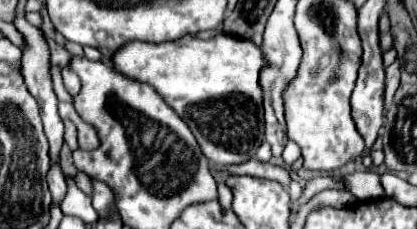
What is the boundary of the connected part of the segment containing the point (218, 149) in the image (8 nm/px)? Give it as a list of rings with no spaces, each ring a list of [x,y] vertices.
[[[219,29],[159,45],[135,41],[113,57],[113,65],[123,75],[155,87],[165,103],[189,125],[213,165],[245,163],[255,157],[265,131],[259,75],[267,61],[253,41],[231,37]]]

